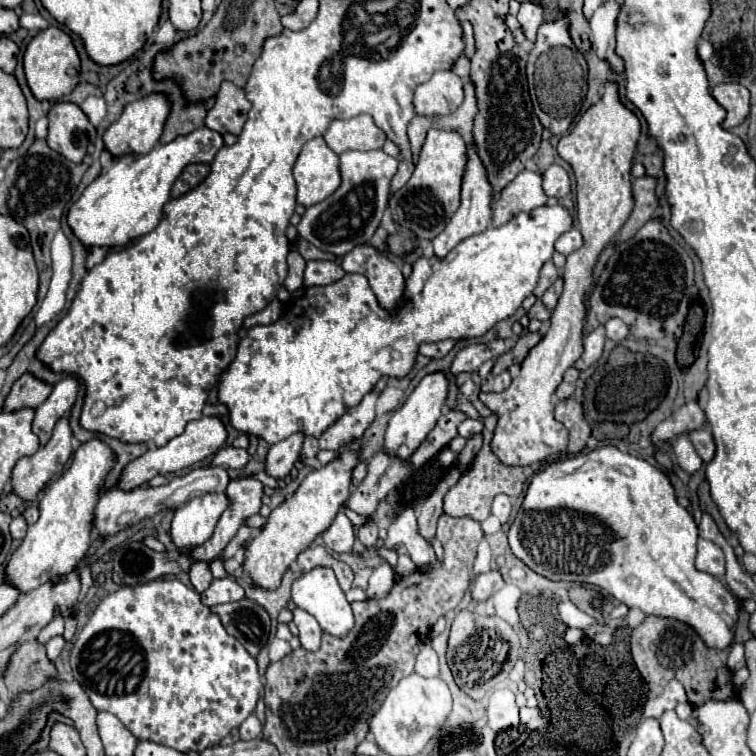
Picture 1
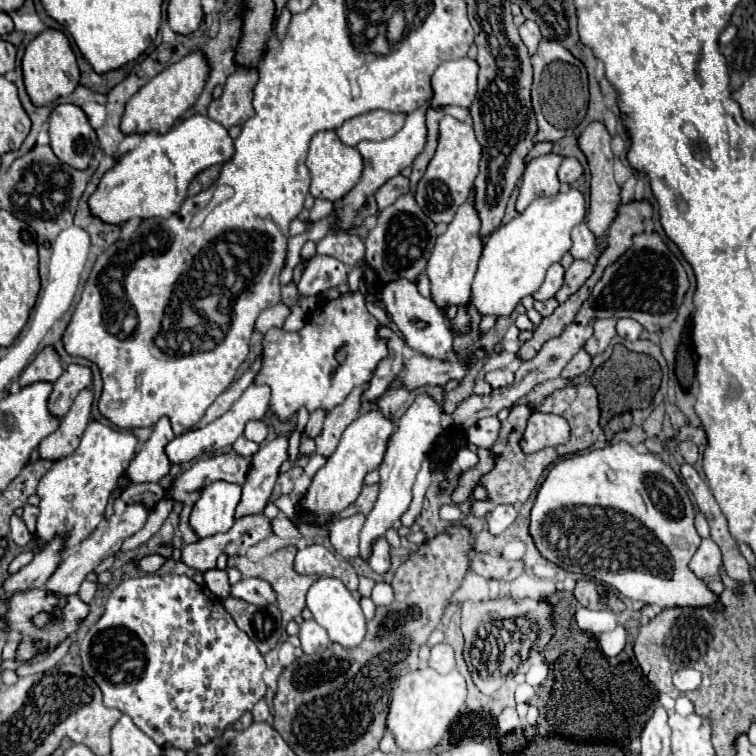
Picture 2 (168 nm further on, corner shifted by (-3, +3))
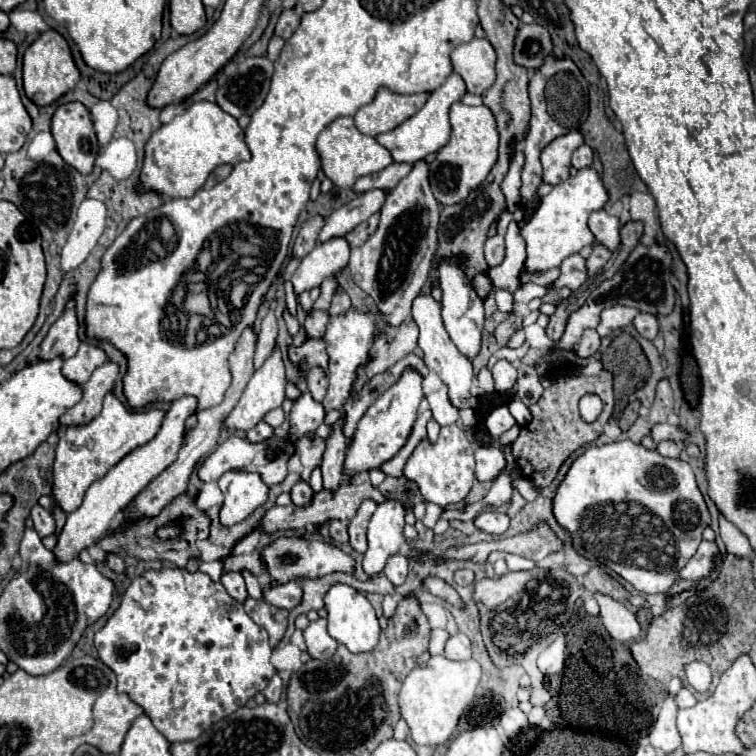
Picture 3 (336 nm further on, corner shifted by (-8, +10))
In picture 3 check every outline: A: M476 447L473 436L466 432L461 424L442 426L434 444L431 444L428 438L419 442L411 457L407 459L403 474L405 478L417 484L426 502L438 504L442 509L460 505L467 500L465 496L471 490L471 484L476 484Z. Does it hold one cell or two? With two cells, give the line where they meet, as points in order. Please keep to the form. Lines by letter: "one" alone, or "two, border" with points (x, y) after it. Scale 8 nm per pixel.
A: one

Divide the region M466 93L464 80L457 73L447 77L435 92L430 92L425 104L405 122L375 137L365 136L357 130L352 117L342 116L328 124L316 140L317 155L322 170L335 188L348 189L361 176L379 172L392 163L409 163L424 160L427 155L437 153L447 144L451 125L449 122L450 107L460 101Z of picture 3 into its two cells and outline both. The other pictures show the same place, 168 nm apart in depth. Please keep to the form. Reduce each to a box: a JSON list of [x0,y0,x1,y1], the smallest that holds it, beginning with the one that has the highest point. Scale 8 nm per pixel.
[[375,73,465,165],[316,116,394,189]]

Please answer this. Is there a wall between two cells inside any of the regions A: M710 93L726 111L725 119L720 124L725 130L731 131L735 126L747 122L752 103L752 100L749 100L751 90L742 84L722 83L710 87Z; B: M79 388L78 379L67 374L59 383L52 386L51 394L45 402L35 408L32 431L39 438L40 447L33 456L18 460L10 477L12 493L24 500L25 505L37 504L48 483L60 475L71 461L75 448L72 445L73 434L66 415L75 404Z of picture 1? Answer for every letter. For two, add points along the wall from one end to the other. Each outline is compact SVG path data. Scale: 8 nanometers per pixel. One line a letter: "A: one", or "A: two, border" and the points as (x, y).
A: one
B: two, border (65, 417), (54, 426), (50, 437), (40, 447)

